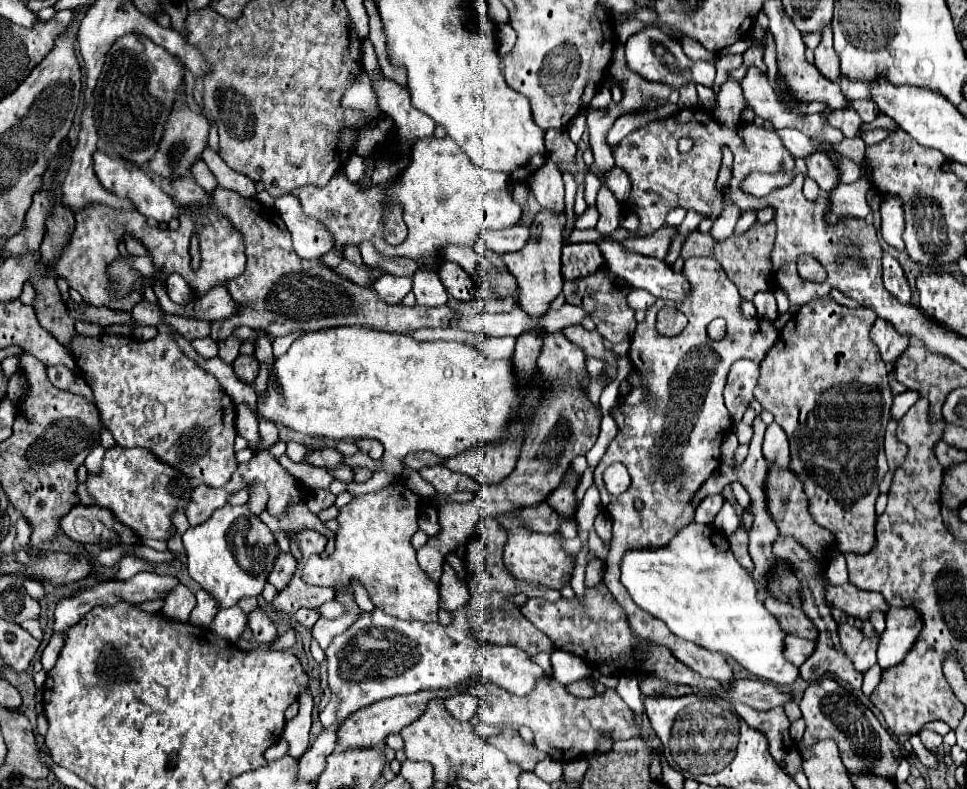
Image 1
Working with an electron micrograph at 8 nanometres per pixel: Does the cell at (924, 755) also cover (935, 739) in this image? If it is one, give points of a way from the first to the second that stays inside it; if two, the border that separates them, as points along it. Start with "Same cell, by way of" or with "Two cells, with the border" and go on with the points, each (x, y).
Two cells, with the border (919, 734), (919, 737), (921, 737), (923, 745), (925, 745), (925, 747), (927, 747), (929, 751), (937, 753)

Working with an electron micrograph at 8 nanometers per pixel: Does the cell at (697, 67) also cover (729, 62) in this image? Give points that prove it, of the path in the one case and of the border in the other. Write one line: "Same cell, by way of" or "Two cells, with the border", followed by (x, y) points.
Two cells, with the border (711, 88), (712, 84), (714, 83), (714, 78), (716, 76), (716, 68), (714, 62)

